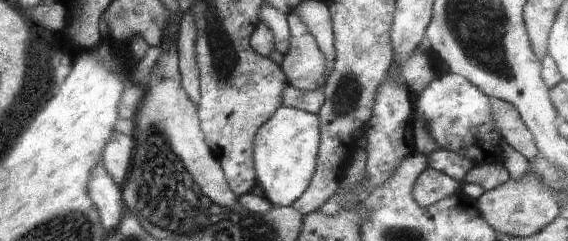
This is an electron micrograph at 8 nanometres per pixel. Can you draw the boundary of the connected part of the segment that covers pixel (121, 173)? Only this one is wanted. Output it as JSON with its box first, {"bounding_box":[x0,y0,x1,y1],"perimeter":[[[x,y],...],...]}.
{"bounding_box":[102,131,134,186],"perimeter":[[[114,131],[102,149],[102,163],[110,177],[120,186],[130,171],[134,143],[130,137]]]}

